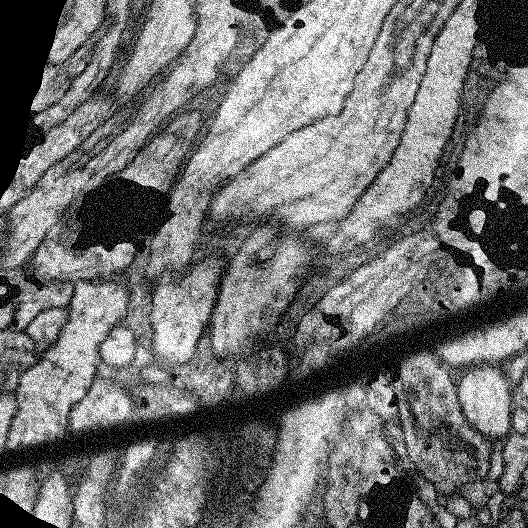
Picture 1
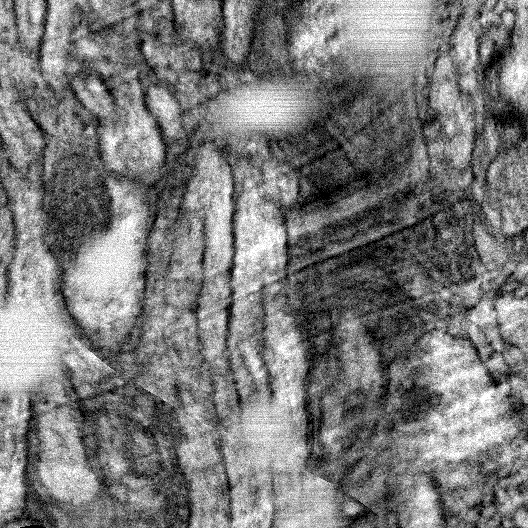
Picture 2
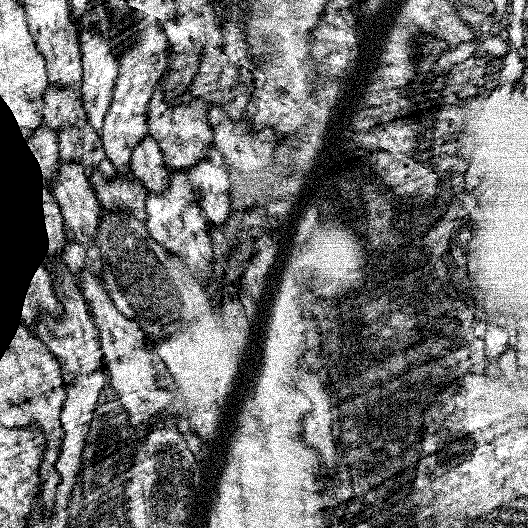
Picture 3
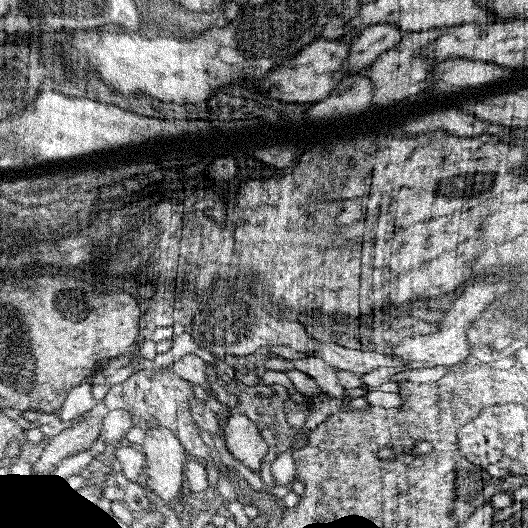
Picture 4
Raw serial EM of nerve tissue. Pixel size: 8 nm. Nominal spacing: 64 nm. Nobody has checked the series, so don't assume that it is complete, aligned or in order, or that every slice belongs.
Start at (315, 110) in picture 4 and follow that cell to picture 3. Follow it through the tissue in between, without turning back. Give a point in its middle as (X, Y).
(212, 186)

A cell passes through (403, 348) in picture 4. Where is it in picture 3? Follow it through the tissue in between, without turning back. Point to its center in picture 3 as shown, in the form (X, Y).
(429, 7)

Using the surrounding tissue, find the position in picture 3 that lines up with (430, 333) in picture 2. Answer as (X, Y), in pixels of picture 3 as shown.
(465, 376)

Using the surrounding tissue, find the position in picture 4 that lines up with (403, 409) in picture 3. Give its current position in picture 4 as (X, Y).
(110, 253)

